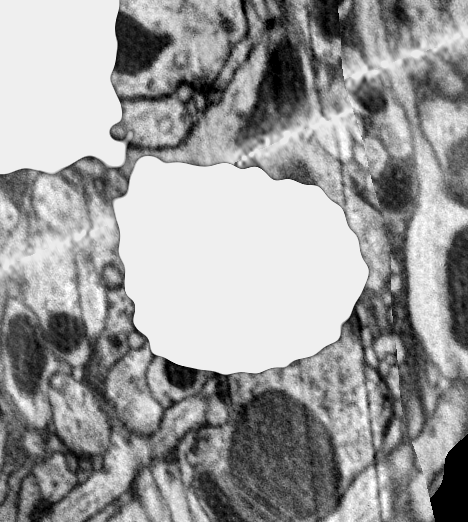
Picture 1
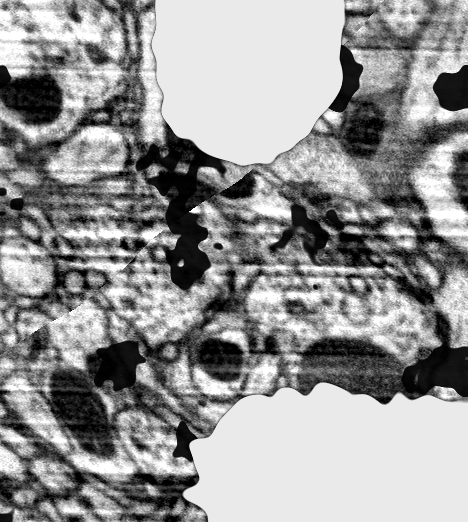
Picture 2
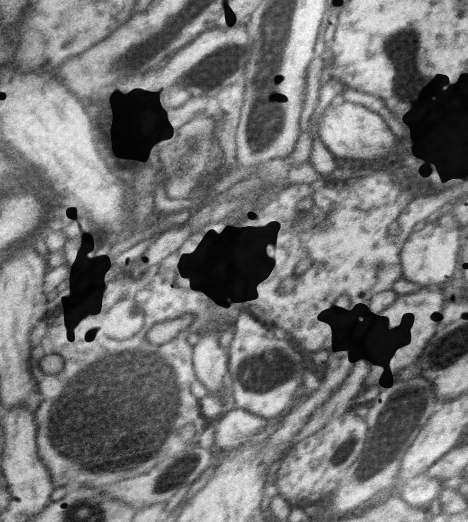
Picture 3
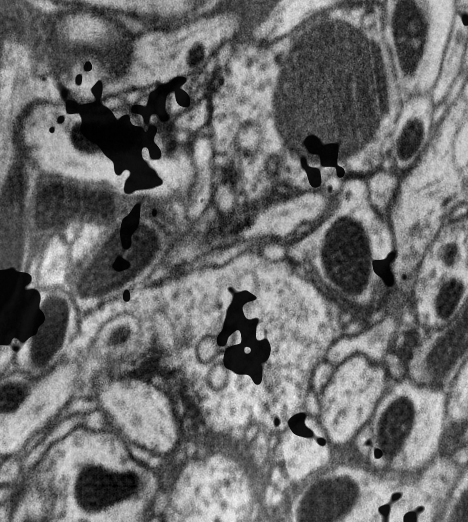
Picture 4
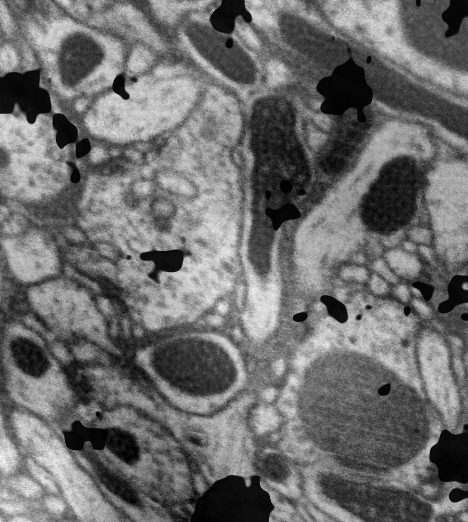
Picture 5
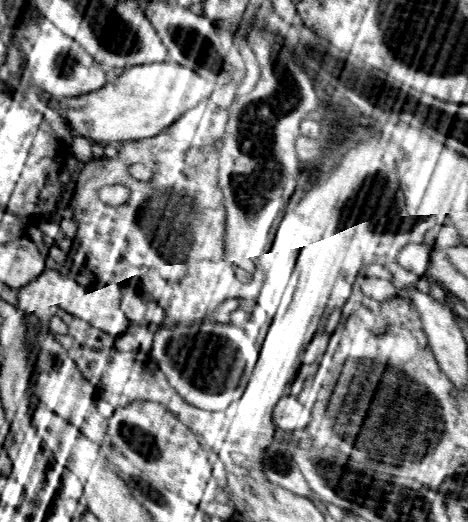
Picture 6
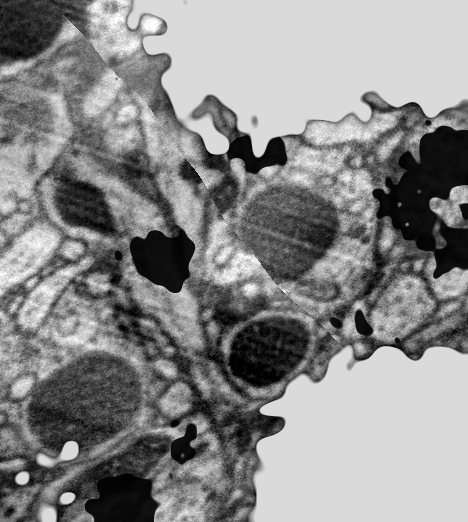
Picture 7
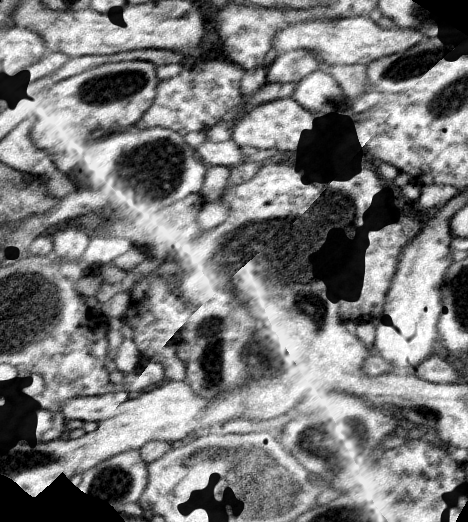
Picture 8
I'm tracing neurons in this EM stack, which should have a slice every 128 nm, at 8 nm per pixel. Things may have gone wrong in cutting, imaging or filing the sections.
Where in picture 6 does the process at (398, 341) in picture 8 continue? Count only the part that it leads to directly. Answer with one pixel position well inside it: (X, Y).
(145, 100)

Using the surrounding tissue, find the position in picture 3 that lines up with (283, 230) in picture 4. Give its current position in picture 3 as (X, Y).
(222, 318)

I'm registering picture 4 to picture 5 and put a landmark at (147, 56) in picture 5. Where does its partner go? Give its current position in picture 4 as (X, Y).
(75, 417)

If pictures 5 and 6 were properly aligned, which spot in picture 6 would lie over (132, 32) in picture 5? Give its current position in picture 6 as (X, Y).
(115, 35)

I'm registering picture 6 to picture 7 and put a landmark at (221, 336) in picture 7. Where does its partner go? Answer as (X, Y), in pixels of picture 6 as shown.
(251, 348)

